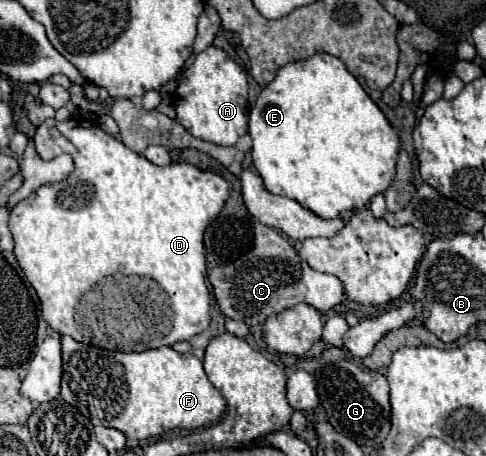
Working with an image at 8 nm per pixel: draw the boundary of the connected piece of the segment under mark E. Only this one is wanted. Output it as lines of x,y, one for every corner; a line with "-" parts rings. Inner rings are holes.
314,53
308,59
300,59
300,61
292,61
284,67
278,69
276,77
272,83
268,83
262,93
258,95
254,107
250,109
250,119
248,119
248,133
252,137
252,161
256,171
260,173
260,177
264,179
264,185
270,193
280,195
280,197
288,197
298,201
302,207
310,209
312,213
316,213
322,219
334,219
344,211
354,211
356,207
364,207
376,193
384,193
388,183
394,177
394,167
396,167
396,155
400,149
400,139
394,133
394,129
390,127
390,123
386,121
384,113
378,109
376,103
372,103
372,99
366,95
366,91
362,89
362,85
356,81
356,77
346,69
346,65
330,55
330,53

